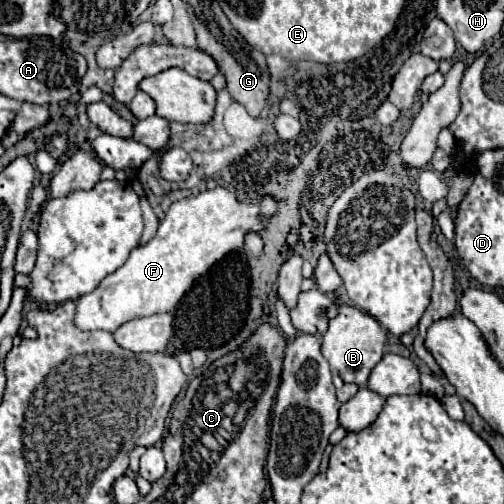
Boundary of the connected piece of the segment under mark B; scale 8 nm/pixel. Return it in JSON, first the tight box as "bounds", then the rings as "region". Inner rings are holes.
{"bounds":[322,307,386,387],"region":[[[340,307],[338,317],[330,321],[328,331],[322,337],[322,355],[330,363],[330,371],[334,375],[340,375],[344,383],[356,383],[358,387],[364,387],[368,383],[370,371],[384,355],[384,343],[386,343],[386,331],[380,327],[380,323],[356,309],[356,307]]]}

